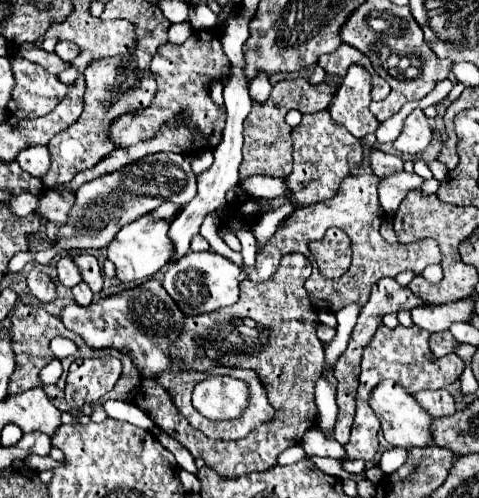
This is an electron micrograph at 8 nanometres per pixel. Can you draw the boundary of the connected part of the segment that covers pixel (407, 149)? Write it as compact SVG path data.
M414 110L404 120L402 132L396 138L394 146L404 154L418 154L430 144L430 140L432 140L432 130L428 118L424 116L422 110Z

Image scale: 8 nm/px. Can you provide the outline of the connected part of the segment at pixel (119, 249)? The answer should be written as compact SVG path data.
M142 216L132 224L124 226L108 246L108 258L116 266L116 278L124 284L130 284L136 280L152 278L156 272L164 270L170 262L170 254L174 254L174 246L170 246L168 230L170 230L170 222L154 220L152 216Z

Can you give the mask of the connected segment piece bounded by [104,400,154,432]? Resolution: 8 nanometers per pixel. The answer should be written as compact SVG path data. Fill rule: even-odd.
M108 400L104 408L106 408L108 416L114 418L114 420L126 420L126 422L130 422L130 424L134 424L134 426L140 426L140 428L146 428L146 430L150 430L150 432L152 432L152 428L154 428L154 422L152 422L138 406L134 406L132 402Z

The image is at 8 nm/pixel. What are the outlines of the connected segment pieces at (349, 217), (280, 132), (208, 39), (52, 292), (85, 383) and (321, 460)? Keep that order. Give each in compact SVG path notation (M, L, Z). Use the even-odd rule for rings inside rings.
M374 174L348 176L342 180L334 198L330 198L322 204L318 202L318 204L310 204L310 206L294 210L284 222L280 222L274 236L262 248L256 250L256 264L254 266L240 266L246 272L246 278L252 282L264 282L264 280L272 278L272 274L276 272L278 262L284 254L300 252L312 264L312 274L306 280L306 290L308 290L308 298L310 298L312 306L318 310L336 312L352 302L364 306L370 298L370 288L384 276L398 276L404 270L414 270L416 274L422 274L426 266L438 264L440 249L434 239L425 238L408 245L402 245L399 243L388 244L380 236L378 230L384 220L384 210L378 204L378 182L380 182L380 178ZM332 226L342 228L350 236L352 250L354 250L350 268L346 270L346 274L342 274L336 280L328 280L320 274L315 259L308 249L310 240L322 238L324 232Z
M296 78L296 80L284 80L284 82L278 82L274 84L272 88L272 94L268 98L268 102L264 104L252 104L252 112L250 116L244 120L244 146L242 146L242 164L240 164L240 182L246 180L248 176L274 176L274 178L286 178L290 172L292 172L292 130L290 126L286 124L284 116L290 112L290 110L300 110L300 112L309 112L310 114L316 113L320 110L319 104L328 104L332 102L334 94L336 94L338 86L336 84L328 84L328 82L322 82L318 86L312 86L308 84L306 78Z
M204 30L194 32L182 46L172 46L172 44L160 46L150 64L150 71L158 84L158 92L148 108L140 112L124 114L110 126L116 146L126 148L126 146L132 146L134 142L154 138L164 122L172 122L180 110L186 110L190 112L192 122L198 126L198 134L196 134L196 142L192 150L194 152L214 150L222 138L222 126L224 126L226 114L212 102L210 92L206 90L206 84L210 78L216 78L222 72L226 72L228 70L226 66L230 66L230 60L226 58L222 50L220 40Z
M32 270L28 274L28 288L42 304L50 304L56 298L56 286L44 272Z
M115 357L76 358L68 370L64 390L68 406L74 412L80 412L86 404L92 406L114 388L121 373L122 364Z
M308 456L308 458L312 460L315 466L319 468L321 471L323 471L325 474L337 477L341 480L351 479L355 482L359 482L361 480L366 479L365 473L348 473L346 470L343 469L339 460L317 456Z

